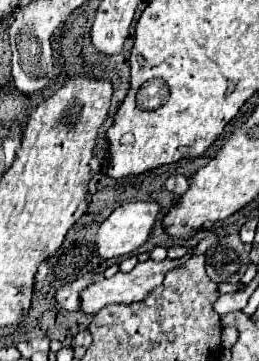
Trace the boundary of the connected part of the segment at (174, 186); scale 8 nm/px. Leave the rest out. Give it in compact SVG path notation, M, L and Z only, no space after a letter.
M171 176L171 178L167 180L165 188L167 188L169 192L183 194L183 192L187 192L187 188L189 188L189 182L187 182L187 178L185 178L185 176Z

